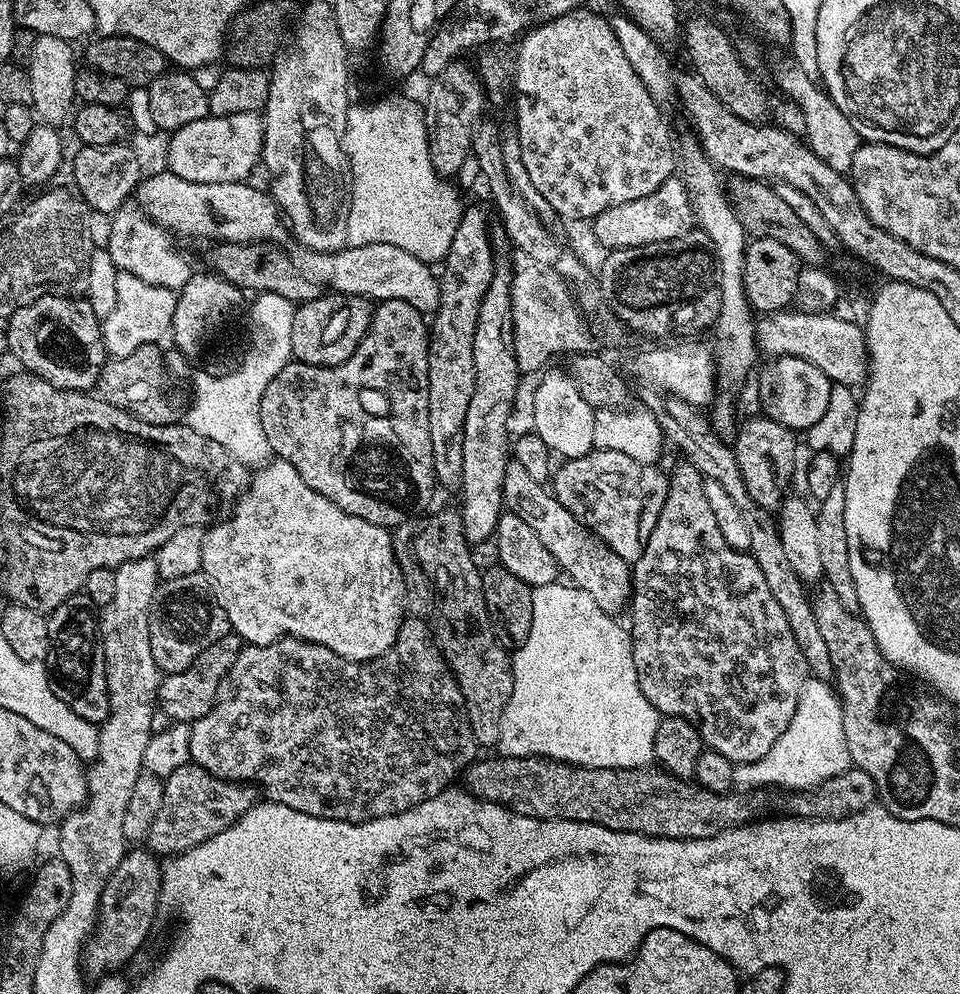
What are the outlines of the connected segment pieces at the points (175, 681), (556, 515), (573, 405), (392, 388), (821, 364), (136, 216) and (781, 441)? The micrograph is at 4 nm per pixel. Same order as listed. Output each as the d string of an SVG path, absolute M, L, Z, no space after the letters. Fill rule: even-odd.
M229 634L218 638L194 662L181 672L169 672L161 679L160 689L156 695L158 708L161 713L164 712L169 717L169 721L191 725L193 720L202 718L216 704L216 695L220 689L220 684L224 681L224 675L232 669L234 662L238 658L242 647L242 641L239 636Z
M514 458L509 459L506 478L504 479L504 503L507 511L518 514L534 534L538 534L546 550L554 554L557 567L564 572L575 587L586 590L590 598L602 610L609 614L617 614L629 607L632 598L632 568L629 561L618 558L597 538L566 506L558 502L558 498L545 485L534 482L529 472Z
M567 371L548 372L540 380L536 393L532 396L531 427L546 442L549 452L564 460L582 458L596 448L594 442L594 418L596 413L582 398L578 386Z
M382 300L375 305L372 313L372 324L368 327L368 333L362 338L358 350L346 362L338 366L310 366L299 362L290 362L280 371L266 386L261 398L261 420L263 433L266 434L266 442L271 451L279 459L290 462L298 474L302 474L302 482L310 486L310 490L318 490L334 506L346 510L346 514L354 514L371 524L377 524L389 530L396 530L399 524L407 522L411 516L419 512L429 511L428 503L432 495L438 489L436 479L436 463L432 453L432 435L430 434L430 422L428 421L428 354L430 351L430 328L426 323L425 313L419 312L410 302L401 300Z
M785 310L759 317L756 345L765 357L793 356L814 362L833 384L863 385L868 379L868 343L857 321L843 320L828 312Z
M124 204L118 211L111 213L110 220L112 229L108 232L106 247L116 269L134 274L134 278L142 278L142 282L173 290L179 290L186 286L186 282L190 282L194 265L180 253L176 245L177 237L161 224L152 221L139 204Z
M757 414L753 420L748 420L739 425L735 431L734 451L736 453L736 461L738 468L742 470L742 480L746 482L746 490L754 502L758 502L758 506L769 510L779 509L780 505L786 499L786 493L789 491L788 483L792 480L792 471L796 468L796 436L797 433L791 428L782 426L782 422L771 420L768 416Z

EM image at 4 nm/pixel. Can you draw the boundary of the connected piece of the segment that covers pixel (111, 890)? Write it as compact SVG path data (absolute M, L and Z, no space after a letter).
M136 846L125 851L122 862L110 874L106 890L102 890L100 909L96 915L96 930L84 946L82 967L85 977L99 978L105 974L116 974L120 967L143 946L156 924L156 911L162 908L160 894L161 861L147 847Z

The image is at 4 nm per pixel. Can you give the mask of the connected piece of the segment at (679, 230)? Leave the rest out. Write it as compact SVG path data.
M674 174L654 194L646 194L646 198L634 198L634 202L622 202L618 206L599 209L595 213L596 221L592 224L592 232L604 250L618 248L643 248L645 244L661 246L679 241L679 236L687 234L694 228L691 200L687 187L679 175Z

